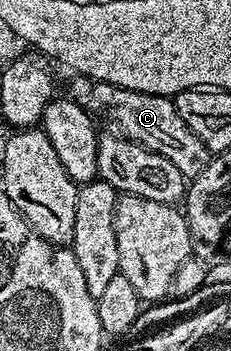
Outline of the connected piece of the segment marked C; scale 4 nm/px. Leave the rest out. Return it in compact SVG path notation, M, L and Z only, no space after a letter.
M73 76L72 100L91 113L93 118L105 117L112 124L111 132L117 137L124 137L127 141L138 143L174 163L178 171L182 171L185 179L191 179L201 173L208 165L210 154L206 143L186 127L182 115L178 115L176 102L171 97L150 95L123 89L105 81L92 81L88 77Z

